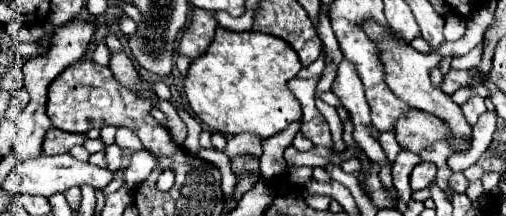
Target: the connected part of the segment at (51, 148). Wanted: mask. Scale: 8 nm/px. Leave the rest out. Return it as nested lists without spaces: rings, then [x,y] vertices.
[[[50,128],[44,136],[42,142],[42,152],[48,156],[56,156],[56,154],[66,154],[72,146],[82,146],[86,140],[86,136],[78,136],[78,134],[70,134],[58,128]]]

